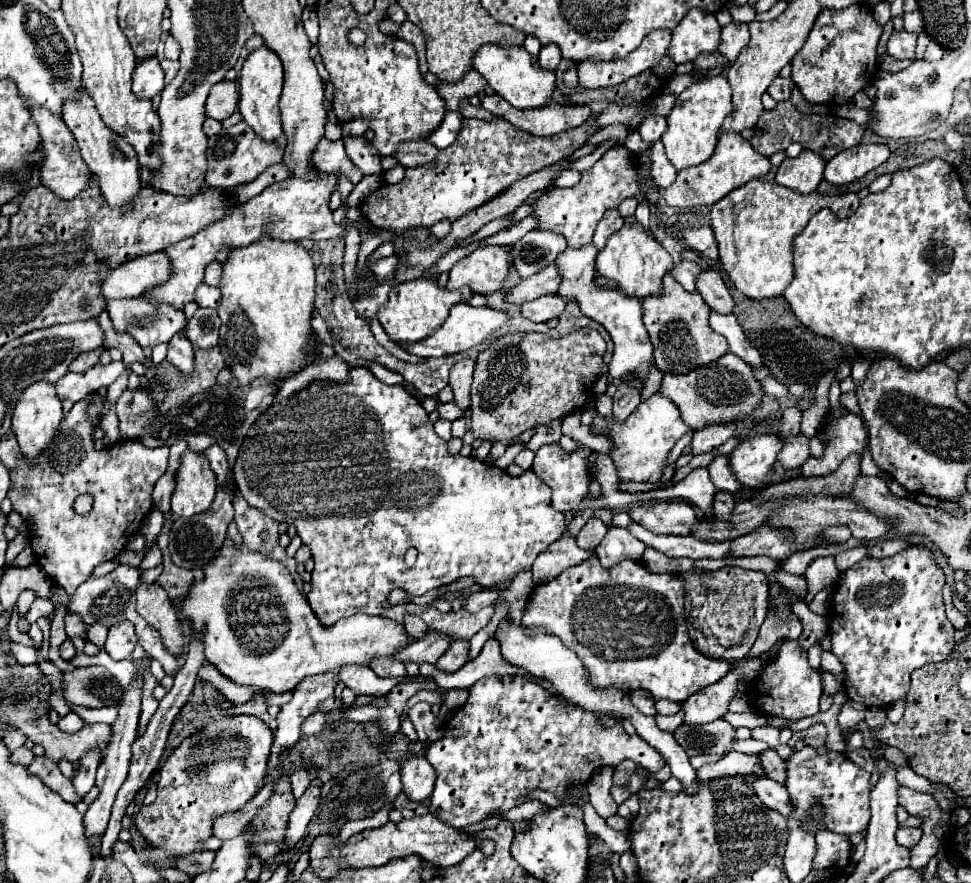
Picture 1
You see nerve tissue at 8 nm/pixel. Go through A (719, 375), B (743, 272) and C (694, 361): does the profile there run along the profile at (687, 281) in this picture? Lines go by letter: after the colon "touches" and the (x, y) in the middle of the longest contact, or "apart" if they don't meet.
A: apart
B: apart
C: touches (680, 284)

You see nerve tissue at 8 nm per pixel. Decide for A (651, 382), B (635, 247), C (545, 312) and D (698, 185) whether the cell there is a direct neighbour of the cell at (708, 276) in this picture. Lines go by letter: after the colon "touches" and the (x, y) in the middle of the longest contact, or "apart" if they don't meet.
A: apart
B: apart
C: apart
D: apart

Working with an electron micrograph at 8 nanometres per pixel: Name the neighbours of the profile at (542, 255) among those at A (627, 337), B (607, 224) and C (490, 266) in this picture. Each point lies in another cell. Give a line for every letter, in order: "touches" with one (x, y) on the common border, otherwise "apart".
A: touches (560, 253)
B: apart
C: touches (511, 255)

